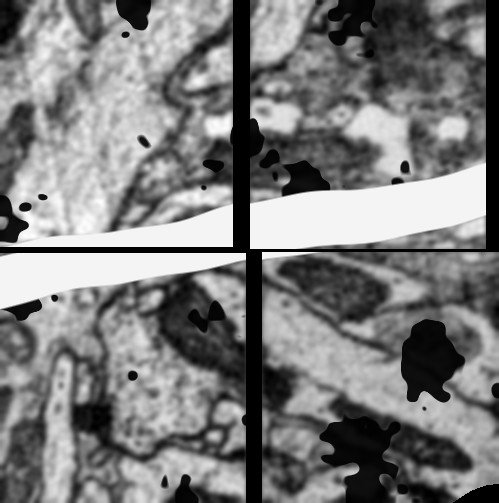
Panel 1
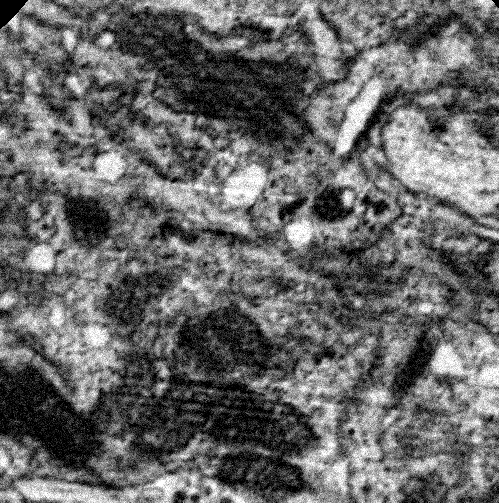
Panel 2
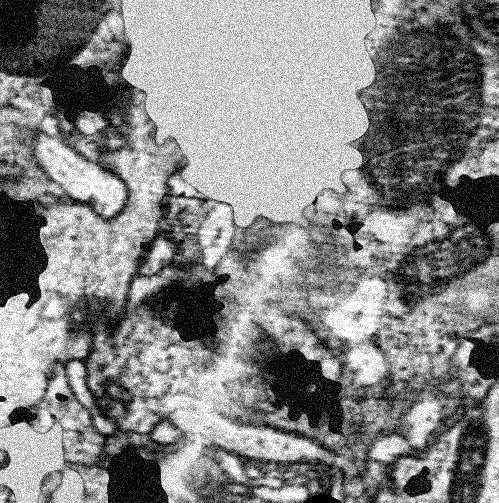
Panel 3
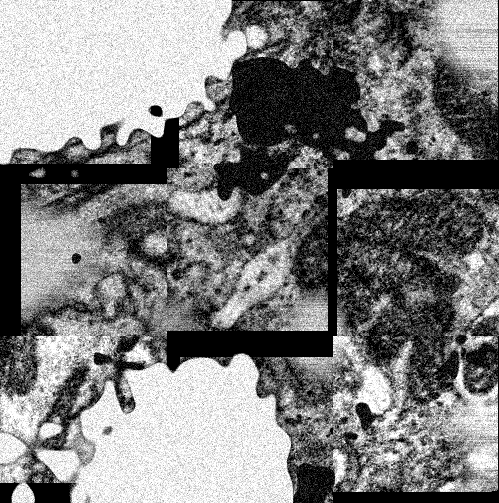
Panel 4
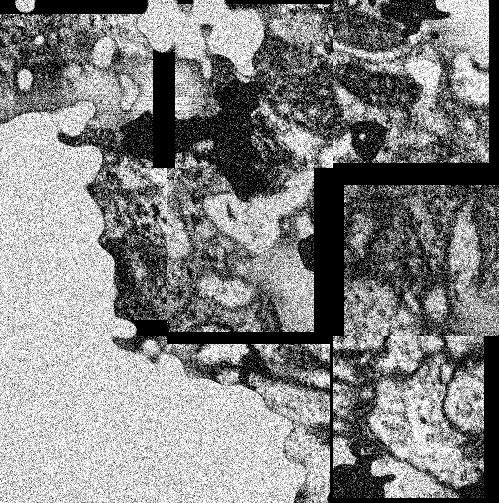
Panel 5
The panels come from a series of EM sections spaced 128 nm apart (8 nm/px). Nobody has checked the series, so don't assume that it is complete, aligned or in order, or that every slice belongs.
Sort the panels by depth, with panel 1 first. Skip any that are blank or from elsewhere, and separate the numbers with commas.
1, 3, 5, 4, 2

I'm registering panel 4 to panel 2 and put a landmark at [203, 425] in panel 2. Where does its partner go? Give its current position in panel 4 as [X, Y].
[426, 318]

